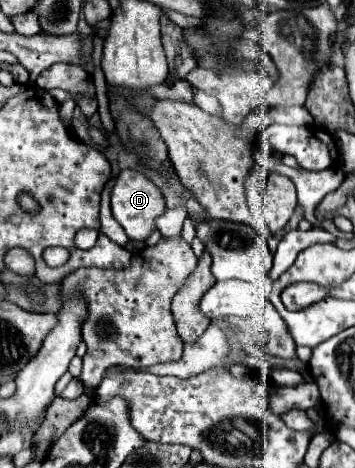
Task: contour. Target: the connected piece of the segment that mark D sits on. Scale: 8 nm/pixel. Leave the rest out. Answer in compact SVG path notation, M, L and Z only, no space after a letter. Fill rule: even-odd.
M124 169L118 173L114 189L112 189L112 215L124 227L126 235L132 241L144 241L156 231L156 217L166 213L166 199L162 191L140 171Z

